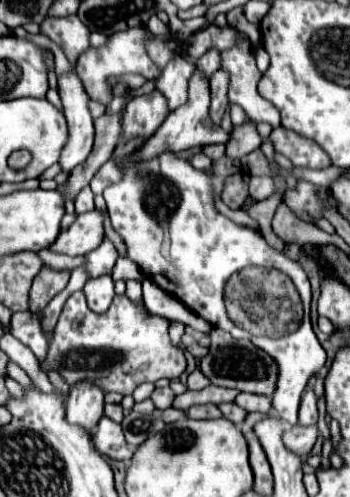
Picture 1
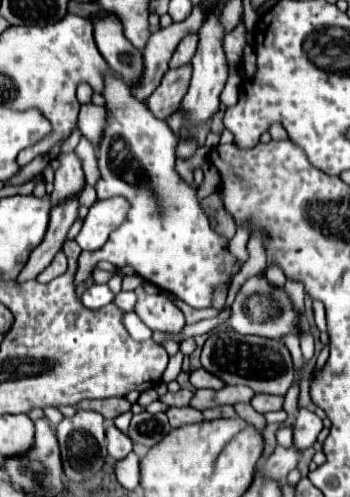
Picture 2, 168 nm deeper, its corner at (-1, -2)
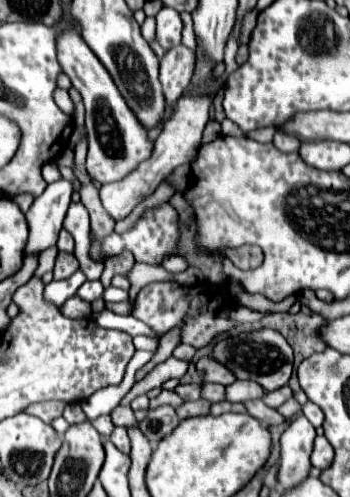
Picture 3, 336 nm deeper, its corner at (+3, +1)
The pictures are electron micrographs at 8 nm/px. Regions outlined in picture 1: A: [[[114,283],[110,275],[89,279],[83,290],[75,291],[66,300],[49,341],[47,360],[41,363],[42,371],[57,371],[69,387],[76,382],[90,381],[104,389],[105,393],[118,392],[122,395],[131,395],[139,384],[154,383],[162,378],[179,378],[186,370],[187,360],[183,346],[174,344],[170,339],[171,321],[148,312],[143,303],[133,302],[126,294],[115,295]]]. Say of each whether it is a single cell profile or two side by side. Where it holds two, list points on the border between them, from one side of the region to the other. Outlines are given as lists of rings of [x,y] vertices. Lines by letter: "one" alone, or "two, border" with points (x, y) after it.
A: two, border (83, 290), (86, 305), (95, 312), (103, 312), (111, 304), (115, 295)

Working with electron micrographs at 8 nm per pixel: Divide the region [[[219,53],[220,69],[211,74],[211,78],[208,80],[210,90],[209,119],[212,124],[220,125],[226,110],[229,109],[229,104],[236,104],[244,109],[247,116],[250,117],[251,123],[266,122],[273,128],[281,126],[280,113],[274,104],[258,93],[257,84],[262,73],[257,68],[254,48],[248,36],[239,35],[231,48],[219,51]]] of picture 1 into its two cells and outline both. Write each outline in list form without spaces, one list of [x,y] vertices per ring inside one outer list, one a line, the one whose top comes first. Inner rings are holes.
[[[241,34],[236,39],[236,43],[227,50],[219,51],[220,53],[220,69],[227,72],[229,76],[227,97],[229,104],[236,104],[244,109],[249,116],[251,123],[266,122],[276,128],[281,126],[281,117],[278,110],[266,98],[258,93],[257,84],[261,79],[262,73],[257,68],[255,60],[255,52],[252,42],[247,35]]]
[[[222,69],[211,74],[209,81],[210,90],[210,107],[209,119],[214,125],[220,125],[225,112],[229,109],[229,101],[227,97],[229,76]]]

